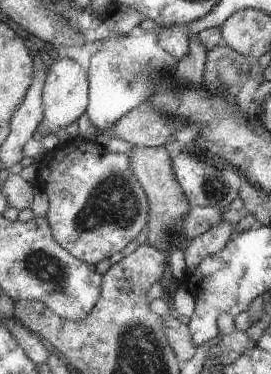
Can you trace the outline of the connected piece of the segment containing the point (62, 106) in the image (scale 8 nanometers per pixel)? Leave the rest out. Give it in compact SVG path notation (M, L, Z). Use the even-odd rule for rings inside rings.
M70 59L55 61L43 88L45 120L51 129L76 123L89 107L89 73Z

